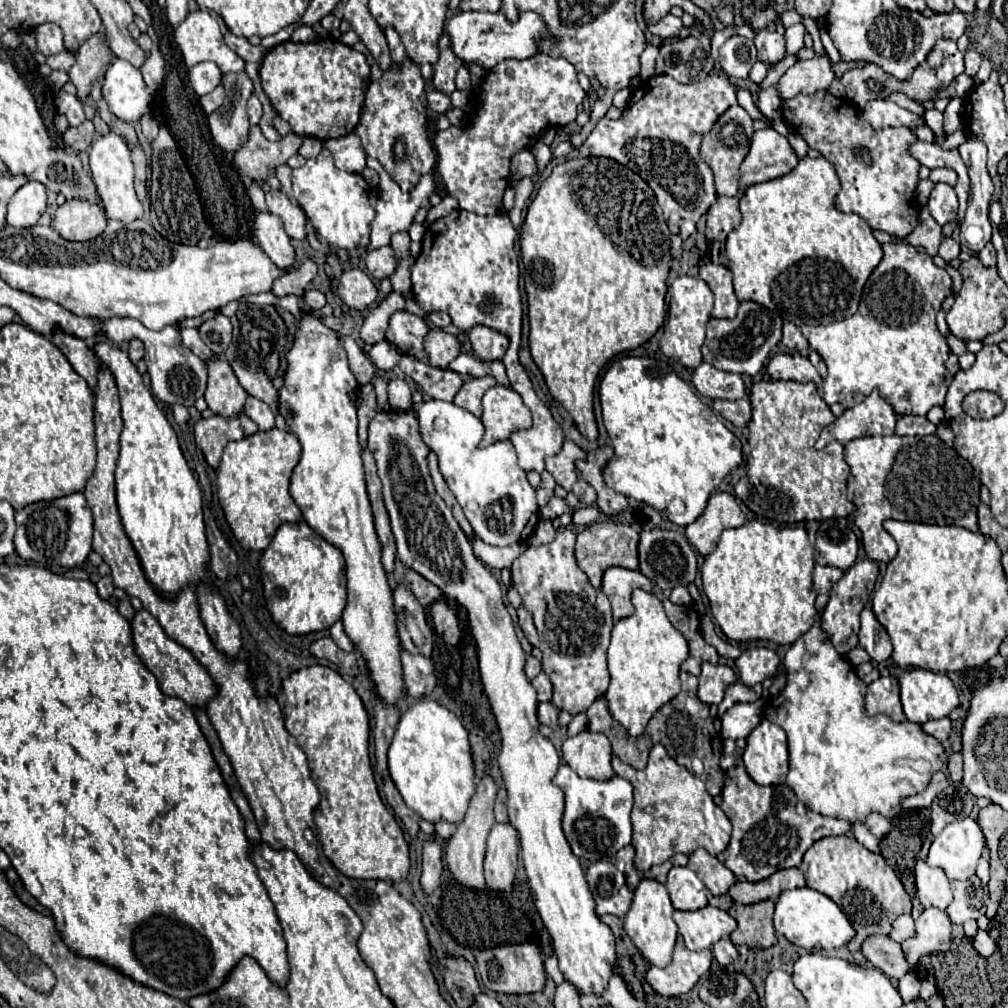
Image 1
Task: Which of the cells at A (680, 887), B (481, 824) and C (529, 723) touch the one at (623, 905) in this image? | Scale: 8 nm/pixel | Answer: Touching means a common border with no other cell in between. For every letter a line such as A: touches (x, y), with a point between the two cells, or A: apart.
A: apart
B: apart
C: touches (590, 892)

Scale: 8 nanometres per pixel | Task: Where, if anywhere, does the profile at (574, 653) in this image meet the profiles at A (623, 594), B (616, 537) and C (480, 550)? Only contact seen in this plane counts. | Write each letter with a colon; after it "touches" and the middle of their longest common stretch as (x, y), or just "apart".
A: touches (610, 604)
B: touches (580, 568)
C: touches (518, 556)

